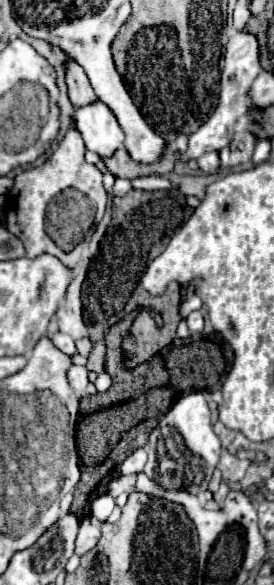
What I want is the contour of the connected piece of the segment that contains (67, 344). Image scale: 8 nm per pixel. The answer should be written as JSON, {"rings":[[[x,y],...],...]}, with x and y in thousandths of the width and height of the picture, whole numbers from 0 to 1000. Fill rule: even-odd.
{"rings":[[[193,562],[193,566],[179,566],[179,576],[201,583],[201,590],[208,590],[230,603],[245,603],[245,607],[274,607],[274,603],[281,603],[274,583],[266,583],[252,573],[237,573],[237,569]]]}

